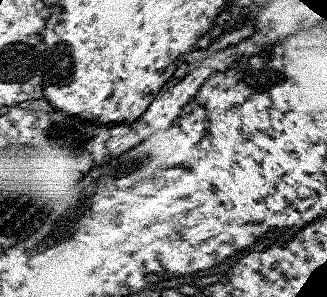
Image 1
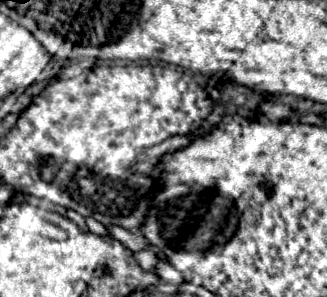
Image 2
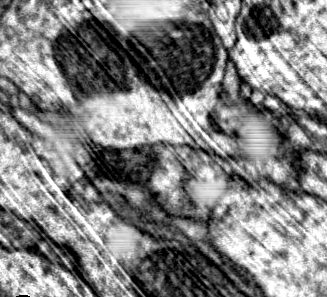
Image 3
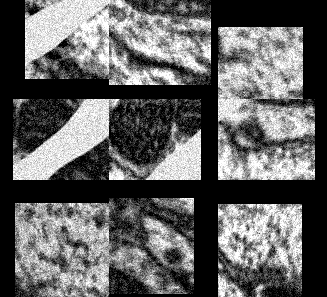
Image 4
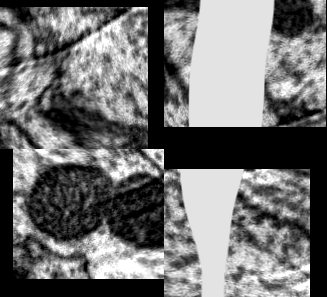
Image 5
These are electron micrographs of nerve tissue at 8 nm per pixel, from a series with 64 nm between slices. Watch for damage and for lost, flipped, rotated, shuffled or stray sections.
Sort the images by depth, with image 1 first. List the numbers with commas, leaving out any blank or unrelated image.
1, 4, 5, 3, 2

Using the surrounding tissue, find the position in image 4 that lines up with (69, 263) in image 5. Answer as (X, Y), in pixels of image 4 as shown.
(107, 20)

